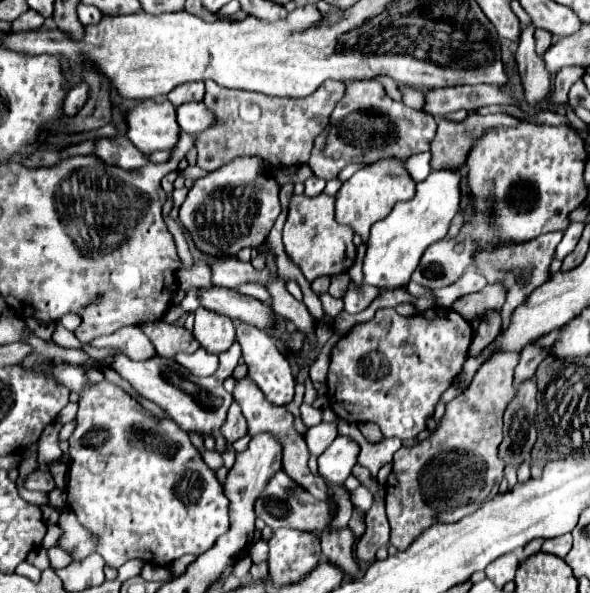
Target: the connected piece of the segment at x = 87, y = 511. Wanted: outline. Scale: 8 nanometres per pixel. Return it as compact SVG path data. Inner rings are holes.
M32 351L26 361L20 365L24 369L36 369L42 363L52 365L52 375L58 383L68 387L74 393L80 393L80 409L76 415L76 429L70 435L70 481L68 481L68 507L74 509L78 521L98 535L98 553L104 557L108 567L118 569L128 559L142 559L154 565L168 567L174 559L182 555L194 555L208 551L218 535L228 531L228 499L222 491L222 483L216 479L216 471L212 471L198 449L190 443L188 433L178 429L178 425L170 419L154 421L150 411L146 411L132 395L128 395L118 385L102 379L100 383L88 381L88 371L80 365L72 365L66 361L56 361L42 357L38 351ZM134 433L156 433L146 437L146 443L164 447L174 457L166 457L166 453L158 453L158 449L150 449L150 445L142 445L142 441L130 441Z

